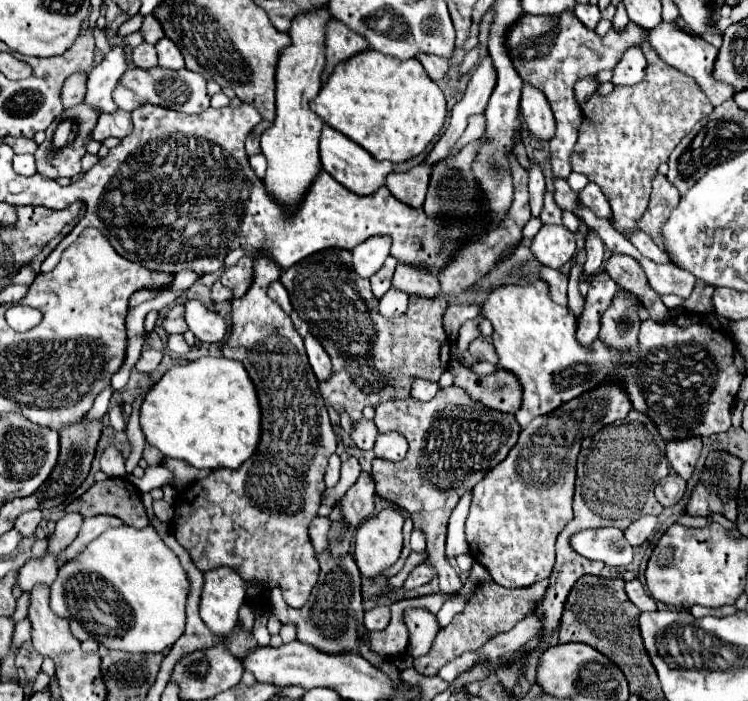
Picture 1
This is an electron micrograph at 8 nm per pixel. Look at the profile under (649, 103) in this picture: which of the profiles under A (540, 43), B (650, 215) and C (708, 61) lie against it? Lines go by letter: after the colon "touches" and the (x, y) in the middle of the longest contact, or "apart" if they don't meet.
A: touches (576, 138)
B: touches (648, 202)
C: touches (682, 73)

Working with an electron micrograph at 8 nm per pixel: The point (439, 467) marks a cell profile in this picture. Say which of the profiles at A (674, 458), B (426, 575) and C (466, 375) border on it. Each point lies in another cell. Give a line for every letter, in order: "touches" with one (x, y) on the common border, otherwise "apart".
A: apart
B: touches (434, 569)
C: touches (482, 404)

